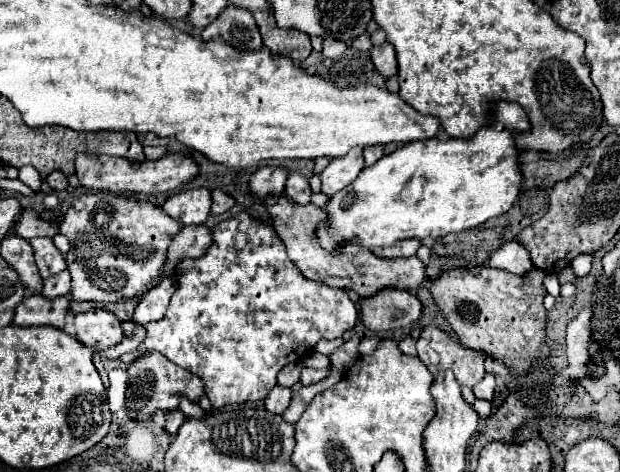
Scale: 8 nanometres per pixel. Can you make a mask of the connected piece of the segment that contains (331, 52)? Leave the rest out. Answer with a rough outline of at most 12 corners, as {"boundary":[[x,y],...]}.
{"boundary":[[327,37],[323,55],[331,59],[341,57],[347,49],[343,41]]}

